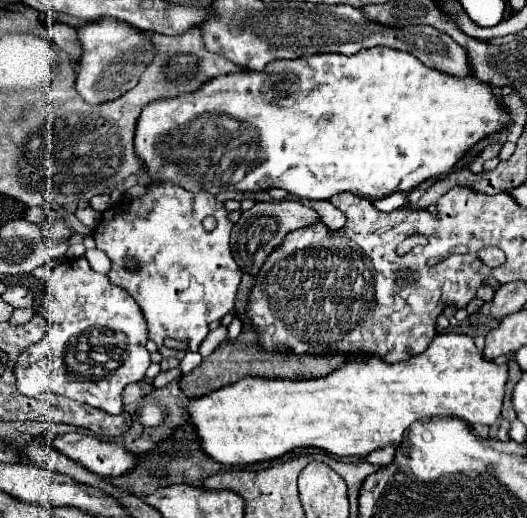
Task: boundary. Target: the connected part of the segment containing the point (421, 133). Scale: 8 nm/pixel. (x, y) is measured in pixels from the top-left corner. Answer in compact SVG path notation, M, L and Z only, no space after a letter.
M376 46L362 50L354 56L342 56L342 54L314 54L314 56L302 56L296 60L274 60L270 66L266 66L264 72L256 70L240 70L234 74L216 76L208 82L204 82L198 90L174 96L174 98L160 98L158 102L148 102L142 108L142 114L138 116L138 128L134 132L134 150L142 158L142 164L146 166L146 172L152 182L172 182L176 186L182 186L184 190L206 190L208 194L220 194L220 192L258 192L268 188L284 188L288 194L294 194L302 200L328 200L334 194L340 192L352 192L368 200L380 200L392 192L408 192L410 188L416 188L420 182L428 178L436 178L442 174L448 174L450 168L484 136L494 134L502 130L508 122L508 114L498 108L498 102L490 90L488 84L480 82L478 78L456 78L442 74L438 70L426 68L418 58L414 58L408 52Z

